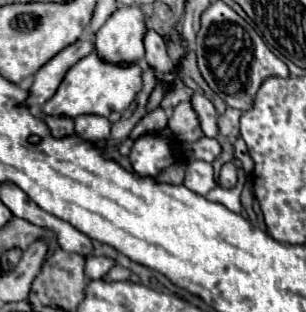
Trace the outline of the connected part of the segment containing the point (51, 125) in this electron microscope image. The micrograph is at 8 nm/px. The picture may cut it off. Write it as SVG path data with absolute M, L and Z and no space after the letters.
M44 117L44 123L50 129L50 135L56 139L64 139L74 135L74 121L66 117Z

